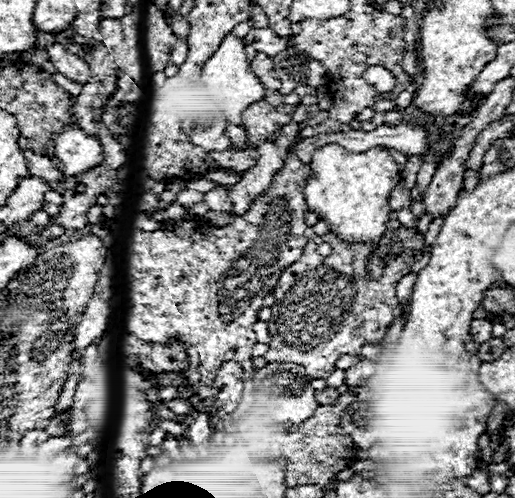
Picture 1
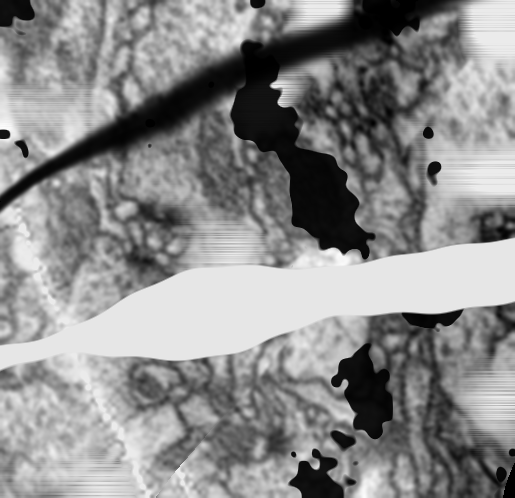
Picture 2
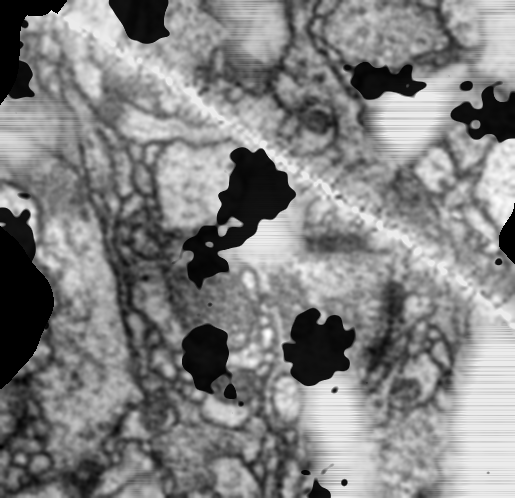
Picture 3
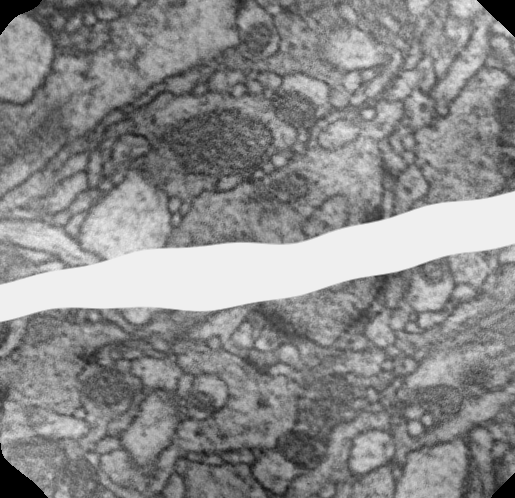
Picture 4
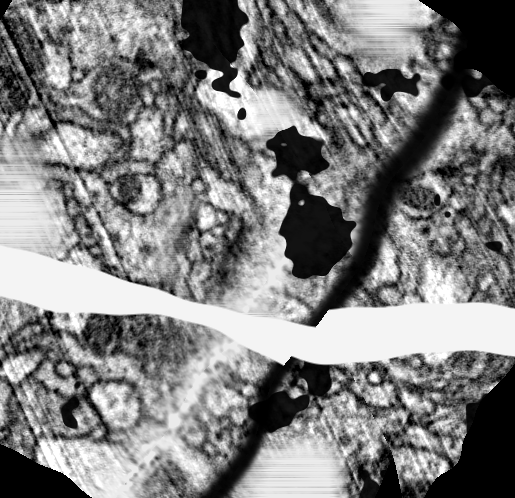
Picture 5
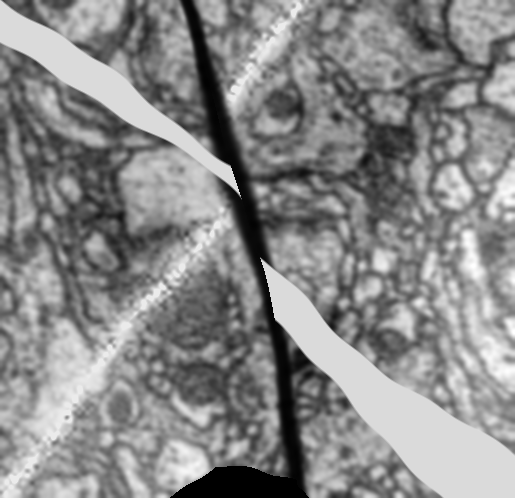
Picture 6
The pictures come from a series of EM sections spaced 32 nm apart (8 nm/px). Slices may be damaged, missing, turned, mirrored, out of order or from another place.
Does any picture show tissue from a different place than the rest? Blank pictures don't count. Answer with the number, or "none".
none

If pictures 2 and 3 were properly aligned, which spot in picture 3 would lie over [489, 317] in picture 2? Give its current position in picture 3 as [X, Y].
[54, 263]

